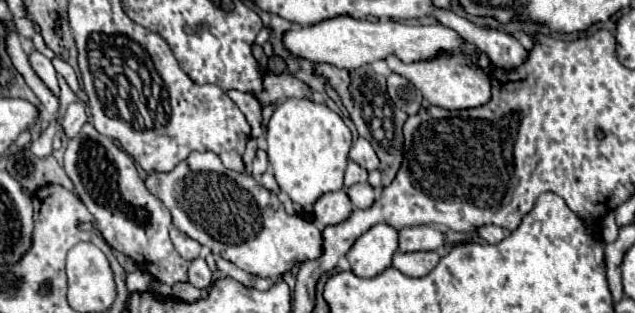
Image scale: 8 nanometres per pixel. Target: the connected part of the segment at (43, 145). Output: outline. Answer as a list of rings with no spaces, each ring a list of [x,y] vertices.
[[[51,121],[49,127],[41,133],[41,137],[29,145],[29,151],[31,151],[33,155],[37,155],[37,157],[47,157],[47,155],[51,155],[51,153],[53,153],[51,141],[53,141],[53,137],[57,135],[57,131],[59,131],[59,125],[57,125],[55,121]]]

